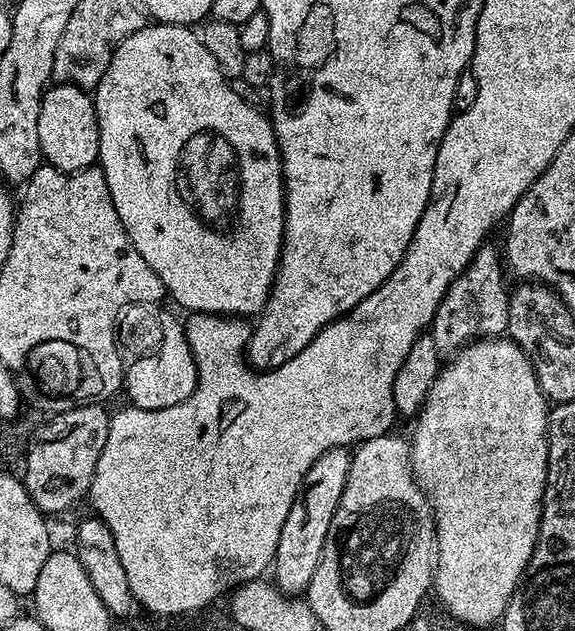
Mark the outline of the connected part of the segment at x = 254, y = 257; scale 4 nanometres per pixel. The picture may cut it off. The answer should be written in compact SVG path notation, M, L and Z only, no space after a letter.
M156 22L142 27L137 33L125 37L109 61L109 69L93 92L95 116L99 126L98 166L105 173L109 185L109 197L113 197L113 209L129 233L129 241L145 257L145 265L157 273L163 283L163 290L172 295L187 313L209 313L228 317L255 317L267 304L271 288L275 285L275 273L279 270L279 253L283 249L283 161L279 154L277 137L271 128L271 120L251 103L246 103L232 84L217 69L217 61L209 54L209 49L199 40L198 34L190 26Z

